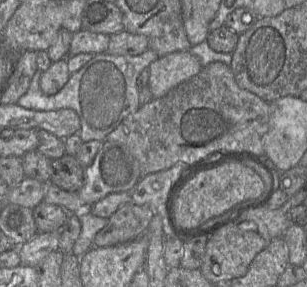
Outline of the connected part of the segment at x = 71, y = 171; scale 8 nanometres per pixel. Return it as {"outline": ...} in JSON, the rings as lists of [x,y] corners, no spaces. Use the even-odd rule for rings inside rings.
{"outline":[[[65,154],[52,161],[50,183],[65,191],[78,193],[85,184],[85,167],[76,156]]]}

